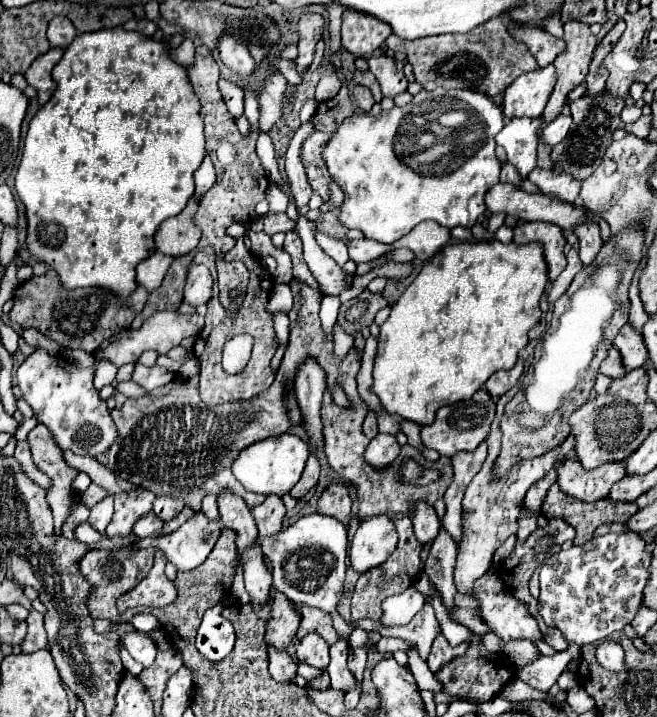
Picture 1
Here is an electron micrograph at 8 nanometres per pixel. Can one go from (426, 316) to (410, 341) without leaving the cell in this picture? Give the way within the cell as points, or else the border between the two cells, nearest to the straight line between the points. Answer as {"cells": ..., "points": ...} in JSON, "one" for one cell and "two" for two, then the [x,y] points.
{"cells":"one","points":[[418,328]]}

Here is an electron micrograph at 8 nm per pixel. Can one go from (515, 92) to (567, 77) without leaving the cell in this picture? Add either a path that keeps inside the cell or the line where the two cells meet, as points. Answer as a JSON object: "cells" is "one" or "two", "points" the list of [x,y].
{"cells":"two","points":[[543,115],[544,109],[548,104],[548,99],[550,98],[550,95],[552,94],[553,88],[555,87],[557,81],[557,71],[554,62]]}

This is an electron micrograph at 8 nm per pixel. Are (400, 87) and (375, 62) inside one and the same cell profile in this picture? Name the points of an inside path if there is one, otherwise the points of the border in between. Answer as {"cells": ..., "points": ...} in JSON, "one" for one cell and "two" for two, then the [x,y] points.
{"cells":"one","points":[[397,87]]}

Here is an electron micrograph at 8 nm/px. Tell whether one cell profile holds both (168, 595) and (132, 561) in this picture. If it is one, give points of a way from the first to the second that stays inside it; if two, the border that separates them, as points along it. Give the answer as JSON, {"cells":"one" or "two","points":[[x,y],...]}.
{"cells":"two","points":[[122,614],[118,611],[118,608],[116,607],[116,601],[124,593],[131,591],[150,572],[150,569],[153,565],[154,547]]}

